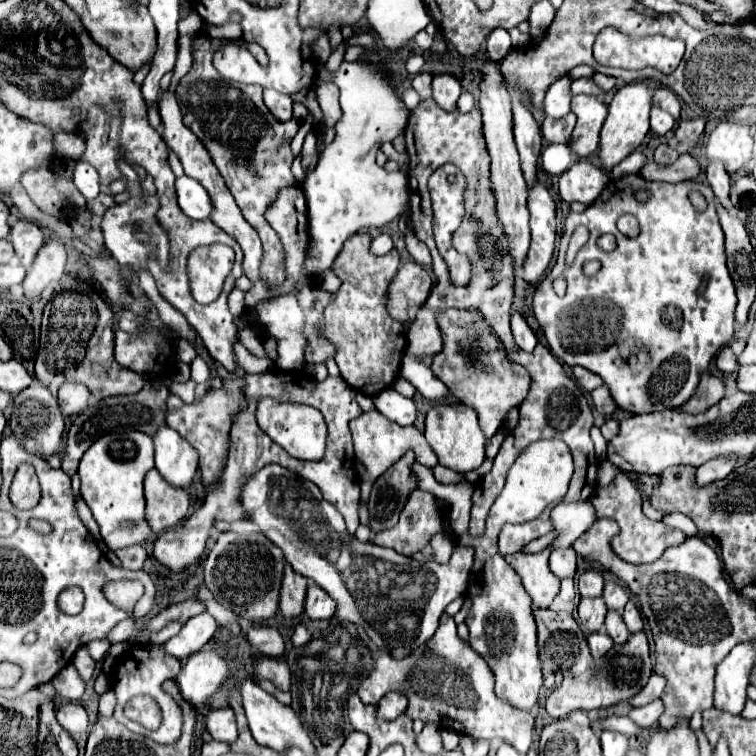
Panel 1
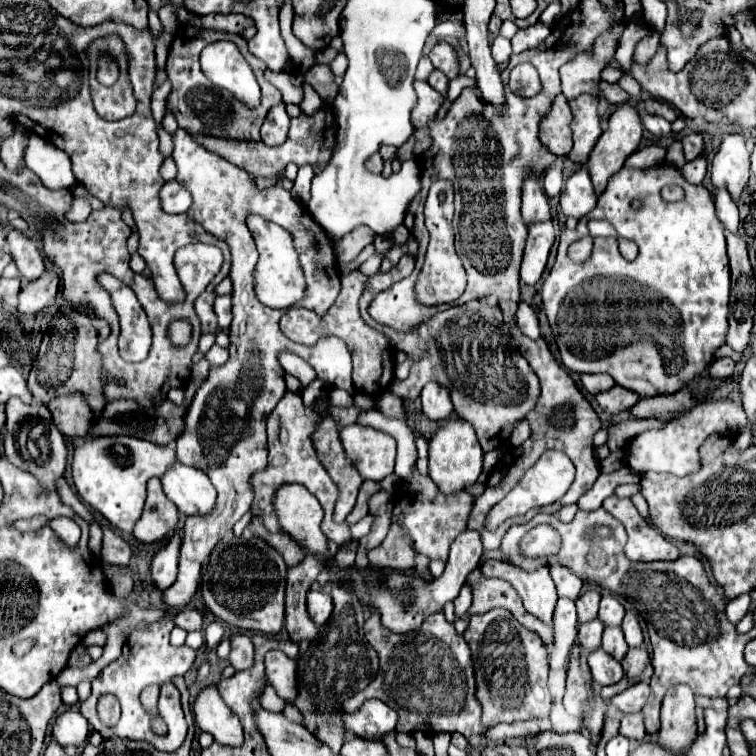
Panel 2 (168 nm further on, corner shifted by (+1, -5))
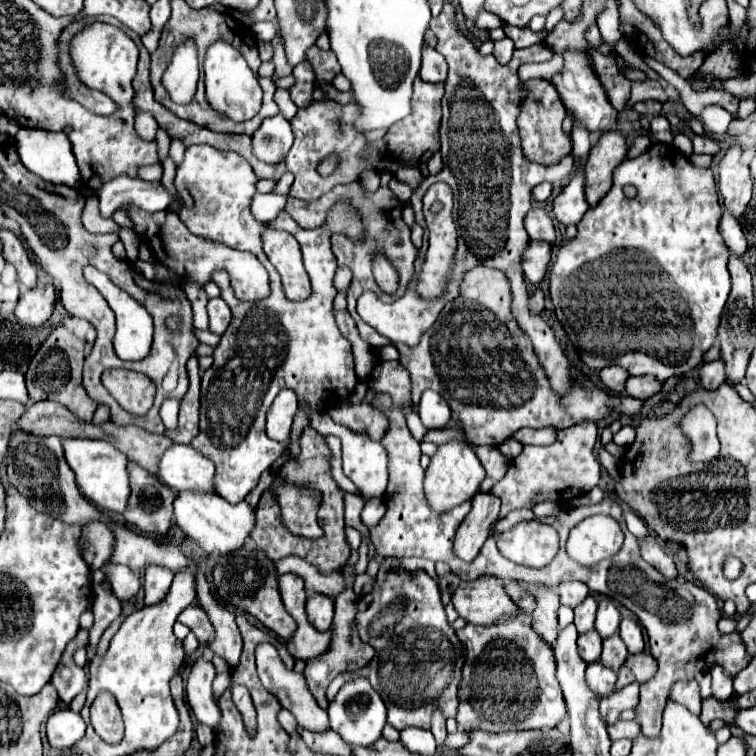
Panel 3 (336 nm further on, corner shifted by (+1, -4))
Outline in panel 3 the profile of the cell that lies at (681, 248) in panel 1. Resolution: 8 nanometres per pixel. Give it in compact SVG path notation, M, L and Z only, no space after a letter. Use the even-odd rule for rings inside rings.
M656 143L652 145L648 151L644 151L640 157L636 159L624 159L616 169L614 169L614 185L612 189L604 195L604 199L586 211L586 215L582 217L582 221L578 223L578 235L574 239L564 239L558 247L558 255L556 261L550 269L548 281L550 281L550 299L554 303L554 313L558 317L558 321L562 323L568 339L572 341L572 345L578 351L580 361L590 367L590 369L604 369L608 365L618 365L622 369L626 369L630 375L654 375L658 381L668 381L670 377L678 377L680 373L686 373L694 367L698 367L702 363L704 353L712 347L712 343L716 341L716 331L720 325L720 315L724 311L728 293L730 293L730 273L728 273L728 249L726 243L722 239L722 235L718 233L718 221L722 215L722 207L718 203L718 193L716 193L716 183L714 183L714 175L710 169L698 169L694 167L688 157L678 151L674 145L666 145L666 143ZM624 185L634 185L638 195L634 199L626 199L622 193ZM628 345L642 345L640 351L630 351Z

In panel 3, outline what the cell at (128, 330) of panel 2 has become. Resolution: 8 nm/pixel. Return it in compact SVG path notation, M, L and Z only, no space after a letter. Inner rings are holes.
M84 267L84 277L90 285L94 285L102 297L108 301L110 309L116 313L116 337L114 337L114 351L120 359L124 361L142 361L146 357L146 353L150 353L150 347L152 347L152 333L154 333L154 327L152 327L152 315L134 299L130 297L126 291L122 291L118 285L112 283L112 279L98 271L96 267Z

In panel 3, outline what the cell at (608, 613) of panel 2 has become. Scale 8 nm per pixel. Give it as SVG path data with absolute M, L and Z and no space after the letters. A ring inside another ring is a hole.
M602 599L596 613L596 631L602 637L610 637L612 633L618 631L620 621L622 621L622 615L620 615L620 609L614 605L614 601Z

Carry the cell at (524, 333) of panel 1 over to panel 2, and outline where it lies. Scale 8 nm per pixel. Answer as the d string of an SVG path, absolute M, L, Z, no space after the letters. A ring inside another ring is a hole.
M520 302L520 308L518 308L518 314L516 314L516 322L520 326L520 330L530 336L532 340L536 340L540 336L540 328L538 328L538 316L536 316L536 310L526 304L526 302Z

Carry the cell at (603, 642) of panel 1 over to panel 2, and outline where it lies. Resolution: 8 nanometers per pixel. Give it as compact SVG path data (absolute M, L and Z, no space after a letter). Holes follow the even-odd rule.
M602 648L594 650L588 654L588 666L592 672L592 678L600 684L600 686L610 686L616 684L622 678L622 666L618 660L614 660L612 656L608 656Z

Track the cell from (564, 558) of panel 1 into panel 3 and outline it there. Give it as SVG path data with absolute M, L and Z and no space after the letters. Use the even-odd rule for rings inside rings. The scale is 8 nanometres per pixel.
M568 581L568 583L558 585L558 593L560 593L562 605L576 607L576 603L582 603L582 599L586 599L590 595L590 589L582 581Z

